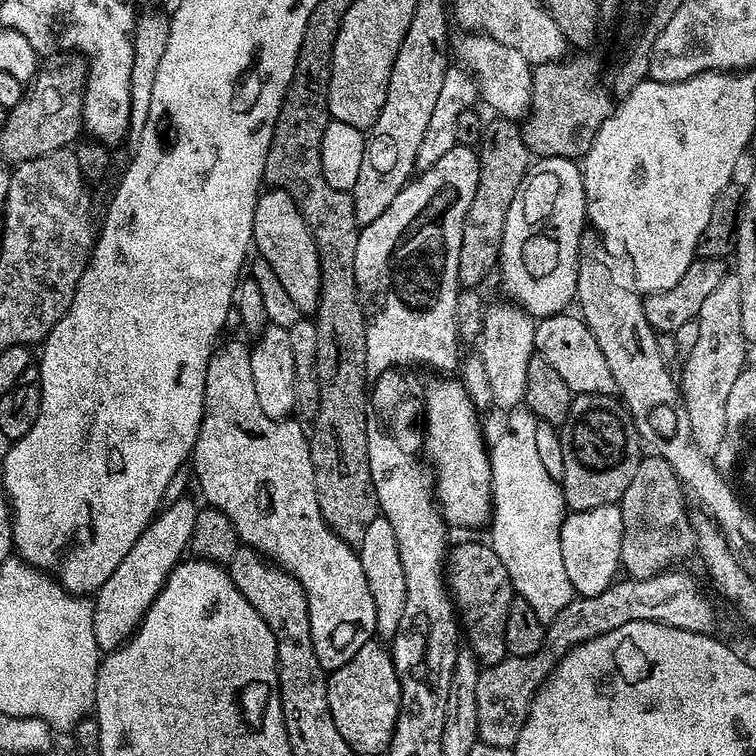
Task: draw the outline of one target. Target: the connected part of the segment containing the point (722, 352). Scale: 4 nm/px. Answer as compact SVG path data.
M734 270L725 274L706 302L702 302L696 321L698 343L688 356L683 357L684 373L679 373L678 387L698 450L715 457L716 451L724 444L724 435L730 432L726 426L726 398L738 374L746 367L750 347L742 326L742 278L738 278Z

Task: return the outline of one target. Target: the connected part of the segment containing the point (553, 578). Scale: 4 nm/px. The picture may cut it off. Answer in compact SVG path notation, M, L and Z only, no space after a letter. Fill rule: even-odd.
M493 439L490 444L493 509L490 543L498 558L502 558L506 574L510 574L513 593L525 600L540 620L551 622L574 598L560 545L560 527L566 515L564 489L538 462L534 478L526 478L526 474L508 476L502 450L504 446Z

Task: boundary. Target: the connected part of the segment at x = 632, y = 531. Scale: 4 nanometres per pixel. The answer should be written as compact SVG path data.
M655 454L645 455L638 470L634 470L634 479L630 481L630 486L626 486L626 494L622 494L619 502L624 523L620 567L631 579L645 580L659 572L667 572L673 566L679 565L676 564L679 560L696 552L696 529L690 516L688 520L688 508L684 505L684 500L686 501L686 493L670 462Z

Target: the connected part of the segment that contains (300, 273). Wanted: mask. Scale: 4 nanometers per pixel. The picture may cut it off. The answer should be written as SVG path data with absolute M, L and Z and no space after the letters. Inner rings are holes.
M281 188L261 191L254 206L254 230L252 243L255 251L260 251L263 263L274 270L274 278L282 282L282 290L290 297L290 302L298 306L302 314L315 313L320 303L320 255L312 232L306 226L294 198Z

